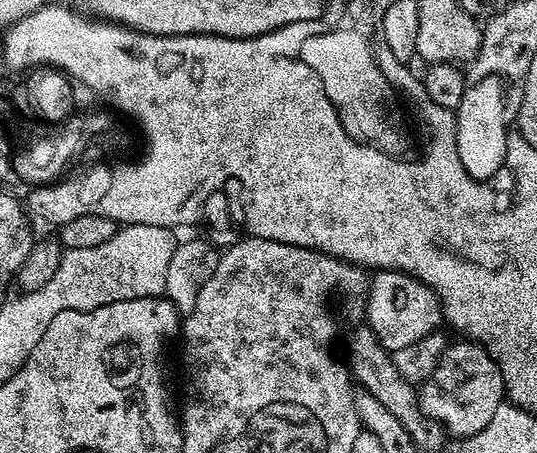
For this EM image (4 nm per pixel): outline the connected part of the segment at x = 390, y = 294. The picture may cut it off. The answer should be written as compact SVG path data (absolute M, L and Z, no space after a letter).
M379 270L370 277L365 324L371 327L370 335L375 336L388 352L393 354L404 346L413 346L413 342L436 331L442 320L443 308L439 305L437 294L415 276L409 276L406 272Z

